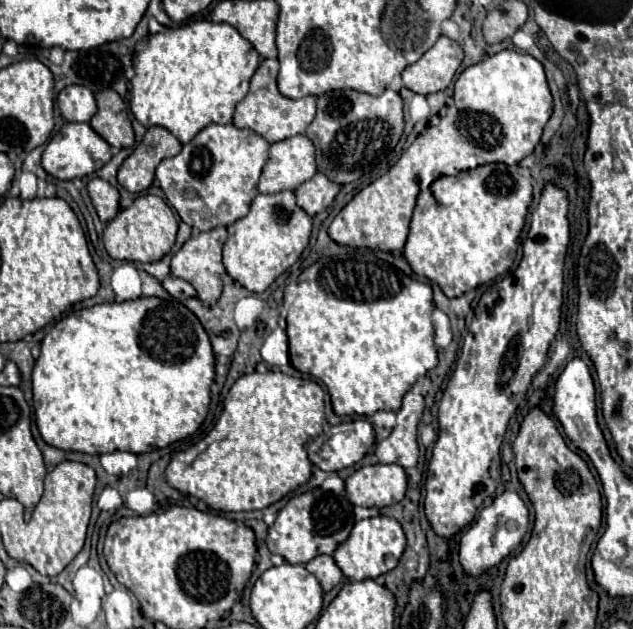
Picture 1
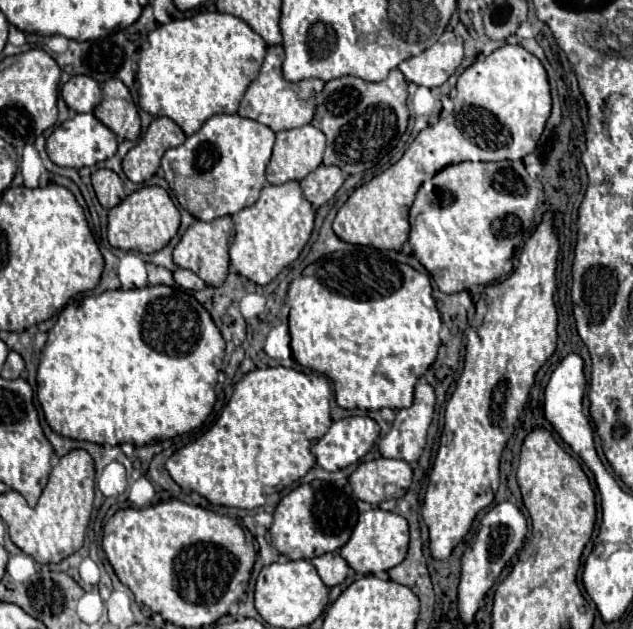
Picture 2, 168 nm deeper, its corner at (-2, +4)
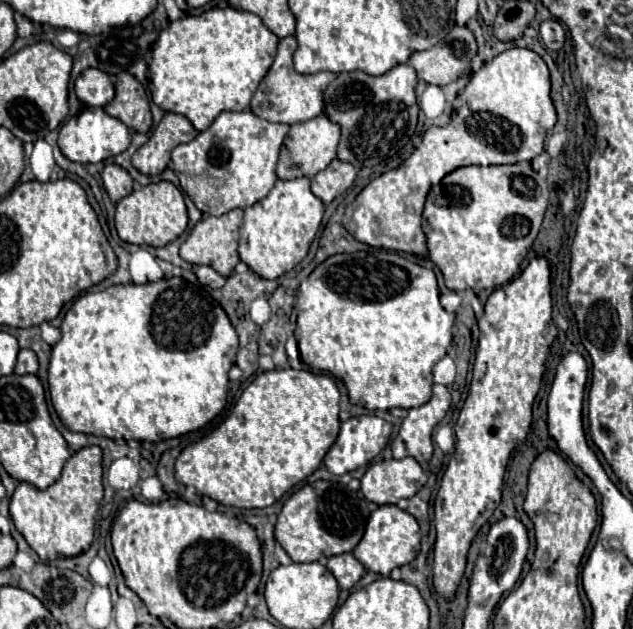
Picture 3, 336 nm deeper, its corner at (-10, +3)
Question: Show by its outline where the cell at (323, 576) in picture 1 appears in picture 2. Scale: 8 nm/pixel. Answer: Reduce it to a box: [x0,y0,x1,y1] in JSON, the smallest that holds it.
[312,551,348,587]

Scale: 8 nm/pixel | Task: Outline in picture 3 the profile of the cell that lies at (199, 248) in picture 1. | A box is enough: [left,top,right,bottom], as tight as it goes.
[180,208,242,276]

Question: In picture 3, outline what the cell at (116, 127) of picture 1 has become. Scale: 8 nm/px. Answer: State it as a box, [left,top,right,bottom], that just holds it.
[104,72,152,132]

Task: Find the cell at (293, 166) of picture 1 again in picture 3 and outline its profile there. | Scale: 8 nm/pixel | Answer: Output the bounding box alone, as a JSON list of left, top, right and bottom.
[276,114,340,180]

